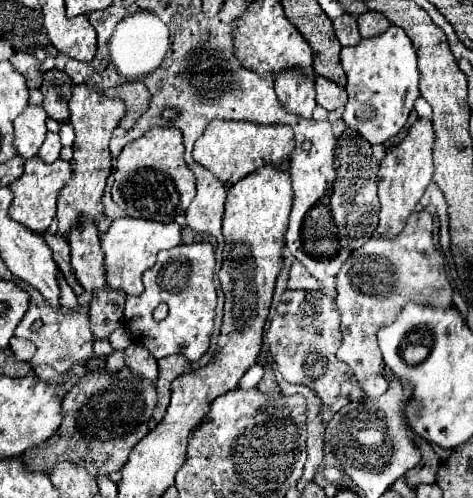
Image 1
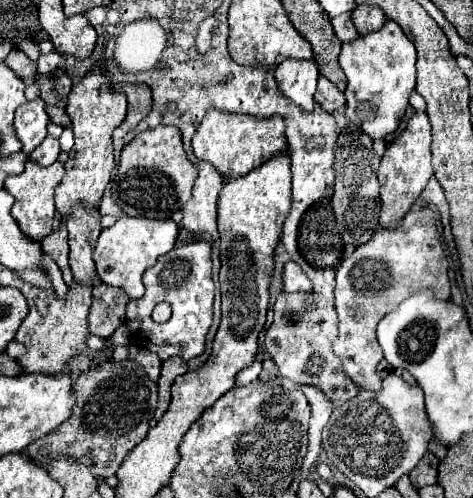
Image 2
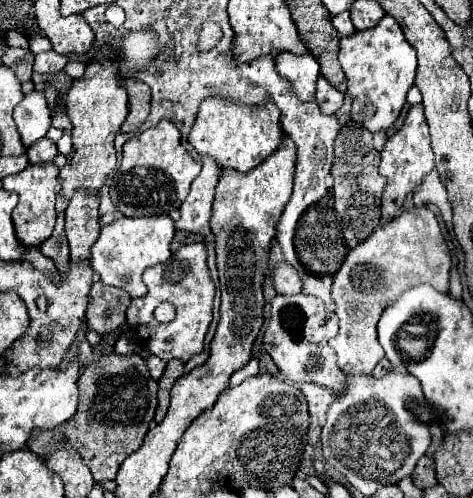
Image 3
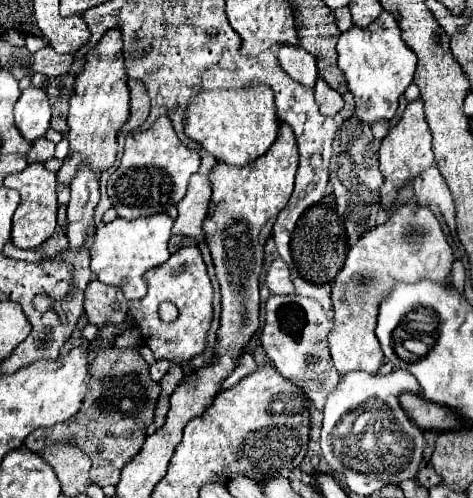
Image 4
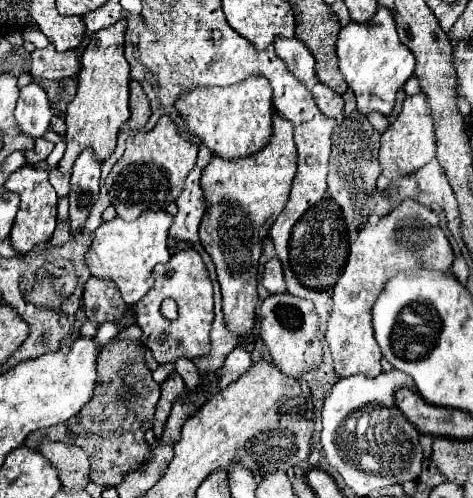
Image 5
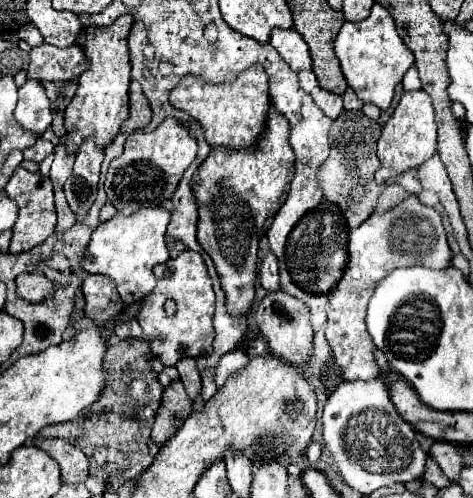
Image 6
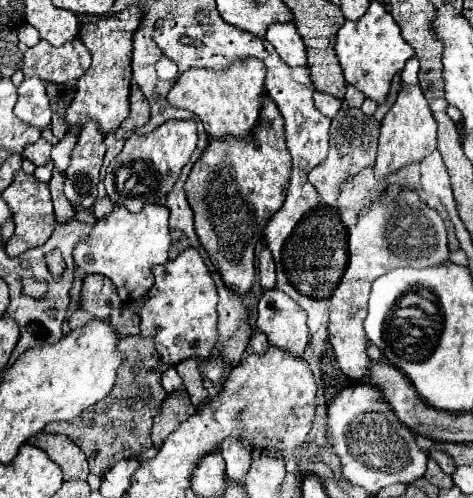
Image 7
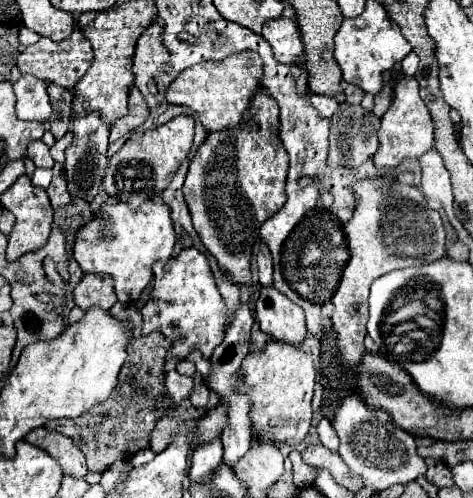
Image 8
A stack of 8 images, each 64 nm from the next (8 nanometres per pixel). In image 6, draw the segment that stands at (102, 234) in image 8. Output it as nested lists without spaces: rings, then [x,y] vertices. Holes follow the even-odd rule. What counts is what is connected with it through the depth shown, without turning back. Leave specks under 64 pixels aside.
[[[142,208],[132,216],[116,214],[92,232],[92,240],[82,256],[82,268],[88,274],[102,274],[112,278],[116,282],[120,298],[126,304],[134,304],[156,286],[156,276],[152,274],[152,268],[170,258],[166,248],[168,222],[170,212],[166,212],[164,208]]]

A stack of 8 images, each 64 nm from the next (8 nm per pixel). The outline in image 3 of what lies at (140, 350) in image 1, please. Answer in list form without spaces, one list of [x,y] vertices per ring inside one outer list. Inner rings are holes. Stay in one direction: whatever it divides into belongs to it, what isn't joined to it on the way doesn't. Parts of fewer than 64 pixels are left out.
[[[148,356],[148,358],[144,358],[144,362],[146,362],[148,370],[150,370],[152,380],[158,380],[162,376],[164,368],[166,368],[166,362],[162,358],[158,358],[158,356]]]

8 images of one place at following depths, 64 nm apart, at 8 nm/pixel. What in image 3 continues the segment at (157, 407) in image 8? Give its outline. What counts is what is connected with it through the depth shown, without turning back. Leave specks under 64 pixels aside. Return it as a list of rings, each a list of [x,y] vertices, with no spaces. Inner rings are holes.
[[[108,354],[84,368],[78,378],[78,410],[64,424],[48,432],[36,432],[28,442],[28,450],[38,454],[40,460],[58,448],[74,448],[86,466],[92,470],[96,482],[114,480],[116,472],[126,456],[136,452],[144,442],[148,426],[156,410],[158,384],[148,376],[148,368],[138,354],[118,356]]]

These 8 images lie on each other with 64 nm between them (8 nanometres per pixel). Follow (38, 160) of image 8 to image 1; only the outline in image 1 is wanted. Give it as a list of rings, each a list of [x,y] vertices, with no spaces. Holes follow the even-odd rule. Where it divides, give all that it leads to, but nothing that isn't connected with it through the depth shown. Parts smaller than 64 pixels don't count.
[[[48,132],[46,134],[46,140],[44,140],[44,144],[42,144],[42,148],[40,148],[40,152],[38,152],[38,156],[44,160],[44,162],[54,162],[58,156],[60,156],[60,136],[58,134],[54,134],[54,132]]]

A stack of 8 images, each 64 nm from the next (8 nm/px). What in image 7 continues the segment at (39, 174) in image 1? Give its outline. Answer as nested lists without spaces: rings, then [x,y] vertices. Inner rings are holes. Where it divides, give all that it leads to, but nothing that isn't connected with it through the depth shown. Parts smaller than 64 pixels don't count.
[[[18,170],[12,184],[2,192],[2,196],[4,196],[4,200],[8,200],[8,206],[14,212],[14,226],[16,226],[14,236],[6,244],[8,256],[14,258],[14,256],[26,252],[28,248],[42,246],[50,238],[50,234],[52,234],[54,226],[56,226],[48,184],[36,180],[36,176],[32,176],[32,174],[24,174],[22,170]]]

